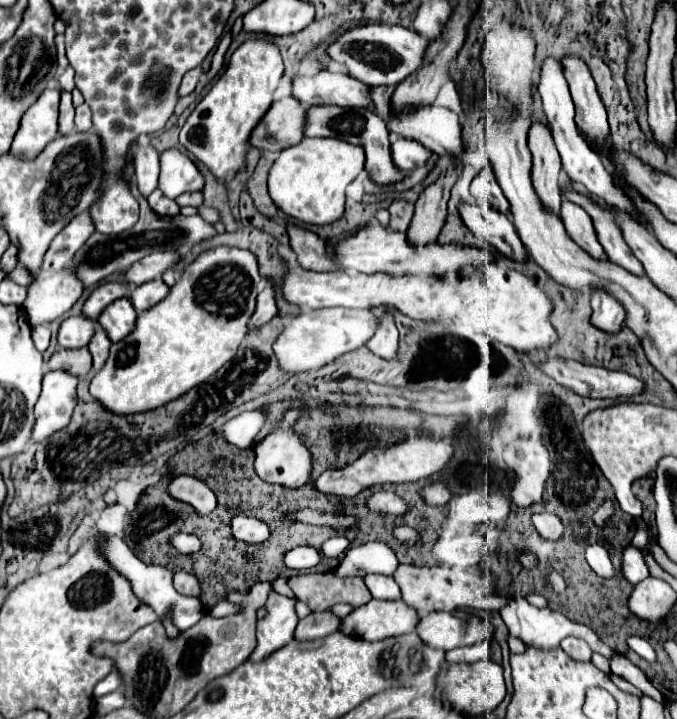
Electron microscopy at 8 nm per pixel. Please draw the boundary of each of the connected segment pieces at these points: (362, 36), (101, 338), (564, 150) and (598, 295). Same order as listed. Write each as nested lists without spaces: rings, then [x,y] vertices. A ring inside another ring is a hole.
[[[367,24],[355,30],[347,30],[337,36],[329,46],[329,56],[343,64],[349,74],[369,86],[387,86],[395,88],[405,78],[415,74],[425,64],[427,40],[417,32],[403,26],[385,26],[385,24]]]
[[[101,326],[95,328],[95,338],[91,338],[91,344],[87,348],[93,356],[93,370],[101,370],[109,356],[109,348],[111,348],[111,340],[107,338],[107,334]]]
[[[547,58],[541,66],[541,82],[539,82],[539,94],[541,94],[541,100],[543,100],[543,110],[545,110],[545,116],[549,120],[549,126],[551,126],[551,132],[553,132],[553,140],[555,140],[555,146],[561,154],[561,162],[563,162],[563,172],[571,178],[571,182],[587,188],[593,196],[605,200],[607,204],[623,210],[623,212],[629,212],[637,222],[645,224],[645,220],[641,216],[637,216],[637,212],[633,210],[633,204],[629,202],[629,198],[619,192],[619,188],[613,186],[613,180],[601,160],[599,154],[595,154],[591,150],[591,146],[587,144],[587,140],[581,136],[577,124],[575,124],[575,108],[573,108],[573,100],[571,100],[571,94],[569,94],[569,86],[567,86],[567,80],[563,76],[563,70],[561,70],[561,64]]]
[[[593,292],[591,294],[591,326],[595,326],[601,332],[617,334],[623,324],[623,308],[619,308],[619,302],[605,292]]]

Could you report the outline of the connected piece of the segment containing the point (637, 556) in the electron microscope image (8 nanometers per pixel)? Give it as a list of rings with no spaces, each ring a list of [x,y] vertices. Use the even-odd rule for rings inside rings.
[[[627,546],[625,552],[623,552],[623,558],[621,558],[621,574],[627,582],[631,582],[633,586],[639,584],[641,580],[645,580],[649,576],[649,570],[643,562],[643,554],[639,552],[639,548],[635,546]]]

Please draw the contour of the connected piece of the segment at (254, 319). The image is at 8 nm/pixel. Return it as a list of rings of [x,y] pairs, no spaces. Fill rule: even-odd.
[[[265,286],[265,290],[257,296],[257,308],[255,314],[249,320],[249,330],[261,328],[267,322],[271,322],[277,316],[277,306],[275,306],[275,292],[271,286]]]

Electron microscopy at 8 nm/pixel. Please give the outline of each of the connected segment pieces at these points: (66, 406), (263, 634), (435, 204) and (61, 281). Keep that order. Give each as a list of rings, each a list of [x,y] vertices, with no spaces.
[[[65,370],[43,376],[43,390],[35,404],[35,424],[31,430],[33,442],[43,442],[71,422],[77,404],[77,382],[77,376]]]
[[[271,590],[271,596],[265,604],[267,620],[257,622],[257,646],[247,658],[247,662],[263,662],[275,650],[283,648],[293,640],[293,630],[299,622],[293,606],[293,598],[281,596]]]
[[[458,164],[447,170],[441,177],[421,192],[417,204],[415,204],[415,216],[411,220],[411,226],[407,230],[409,244],[415,246],[429,246],[435,244],[441,228],[447,220],[447,202],[449,202],[449,190],[453,184],[453,178],[458,176]]]
[[[61,270],[51,278],[35,280],[29,286],[27,300],[23,302],[25,316],[31,326],[49,324],[63,316],[81,298],[83,286],[71,276],[71,272]]]

